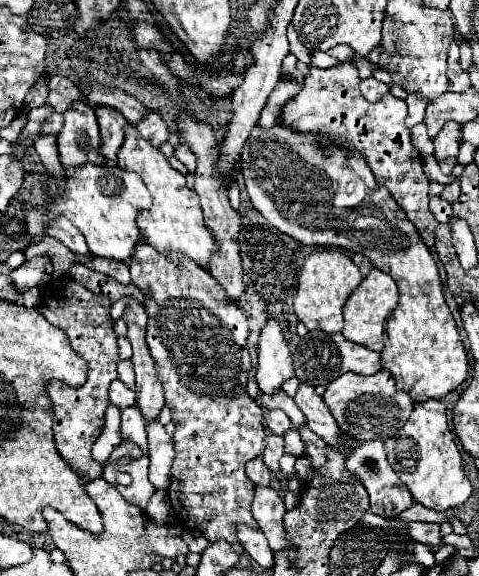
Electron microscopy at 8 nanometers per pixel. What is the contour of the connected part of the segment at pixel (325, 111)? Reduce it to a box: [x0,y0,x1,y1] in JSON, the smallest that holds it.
[281,63,439,247]

